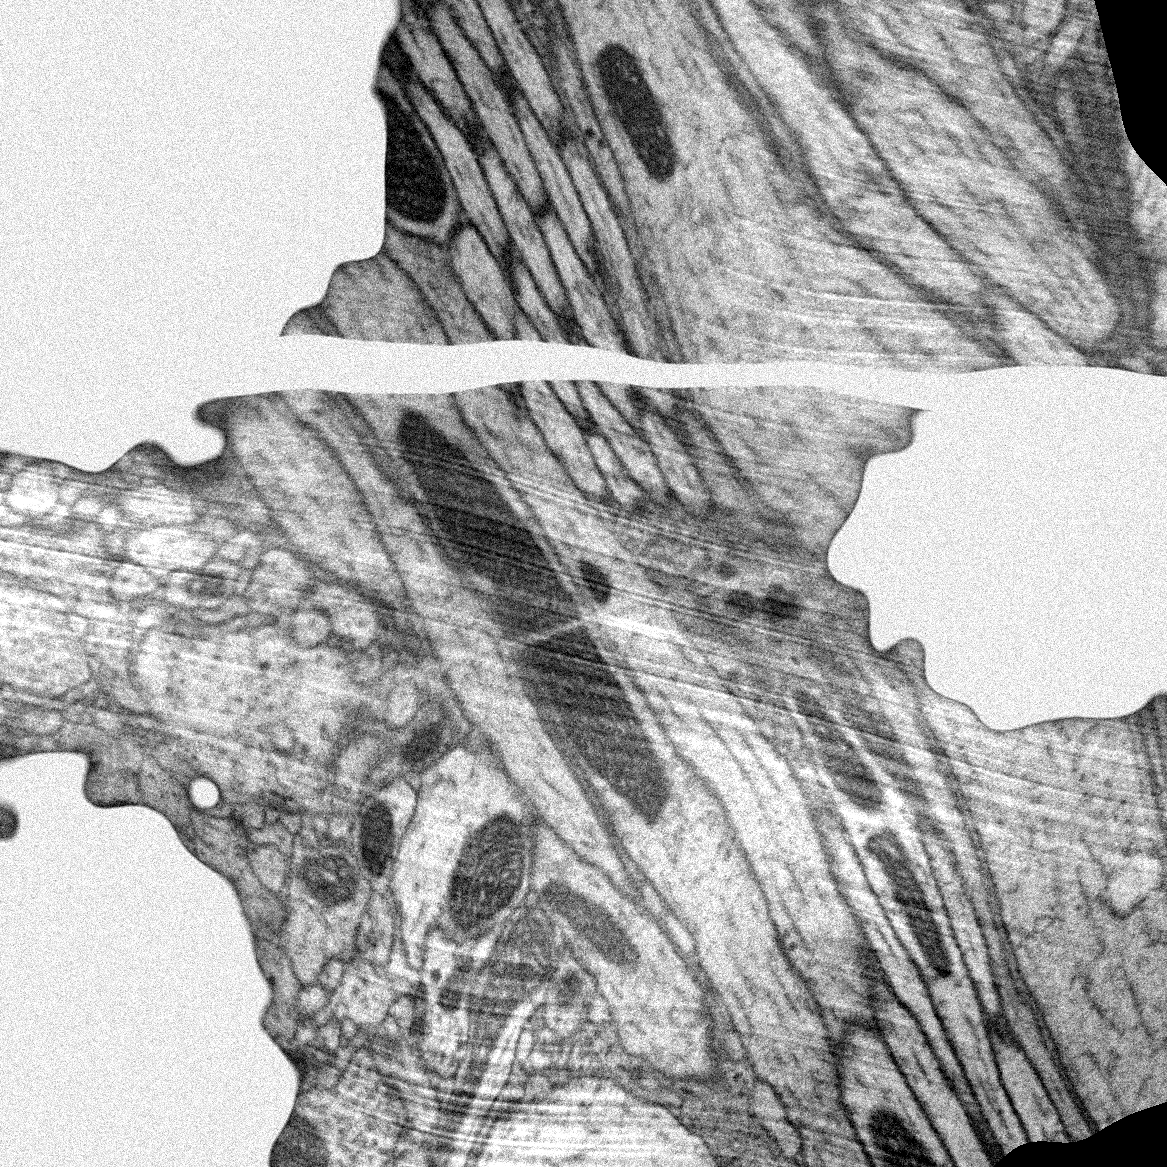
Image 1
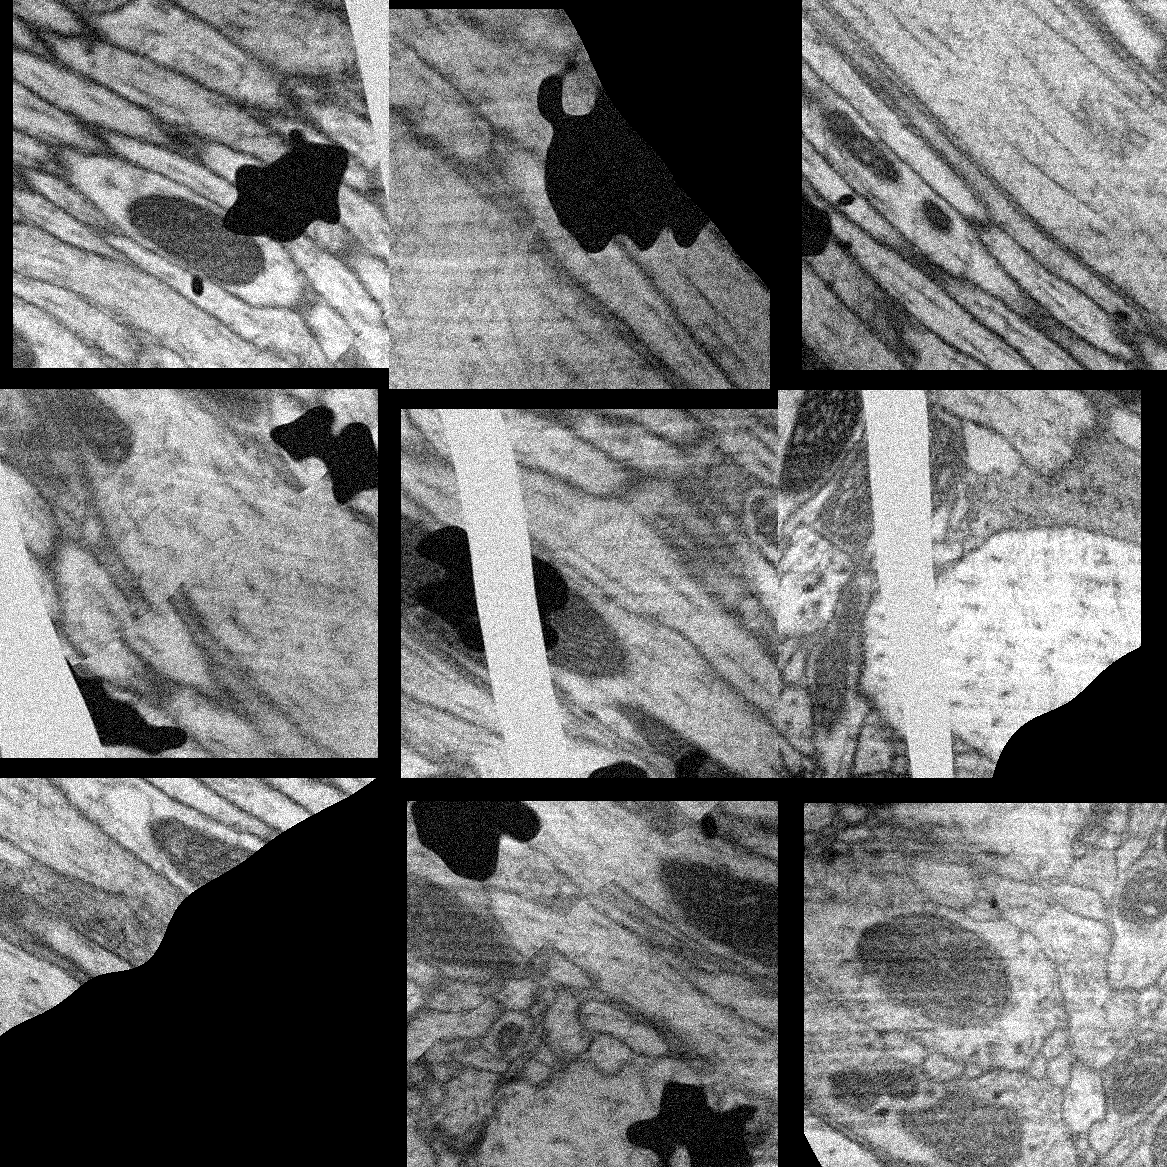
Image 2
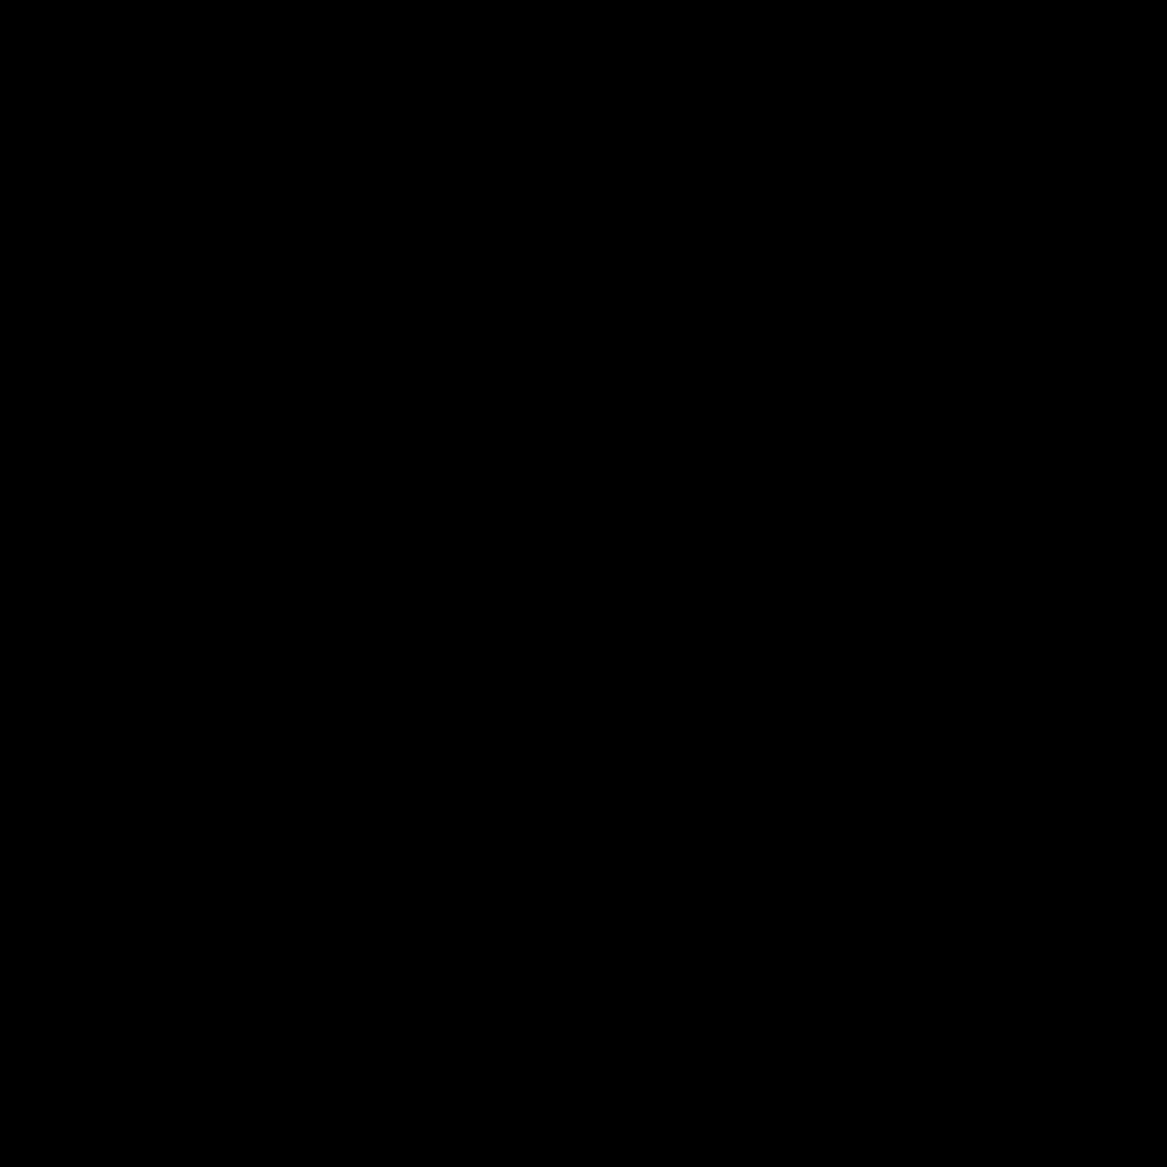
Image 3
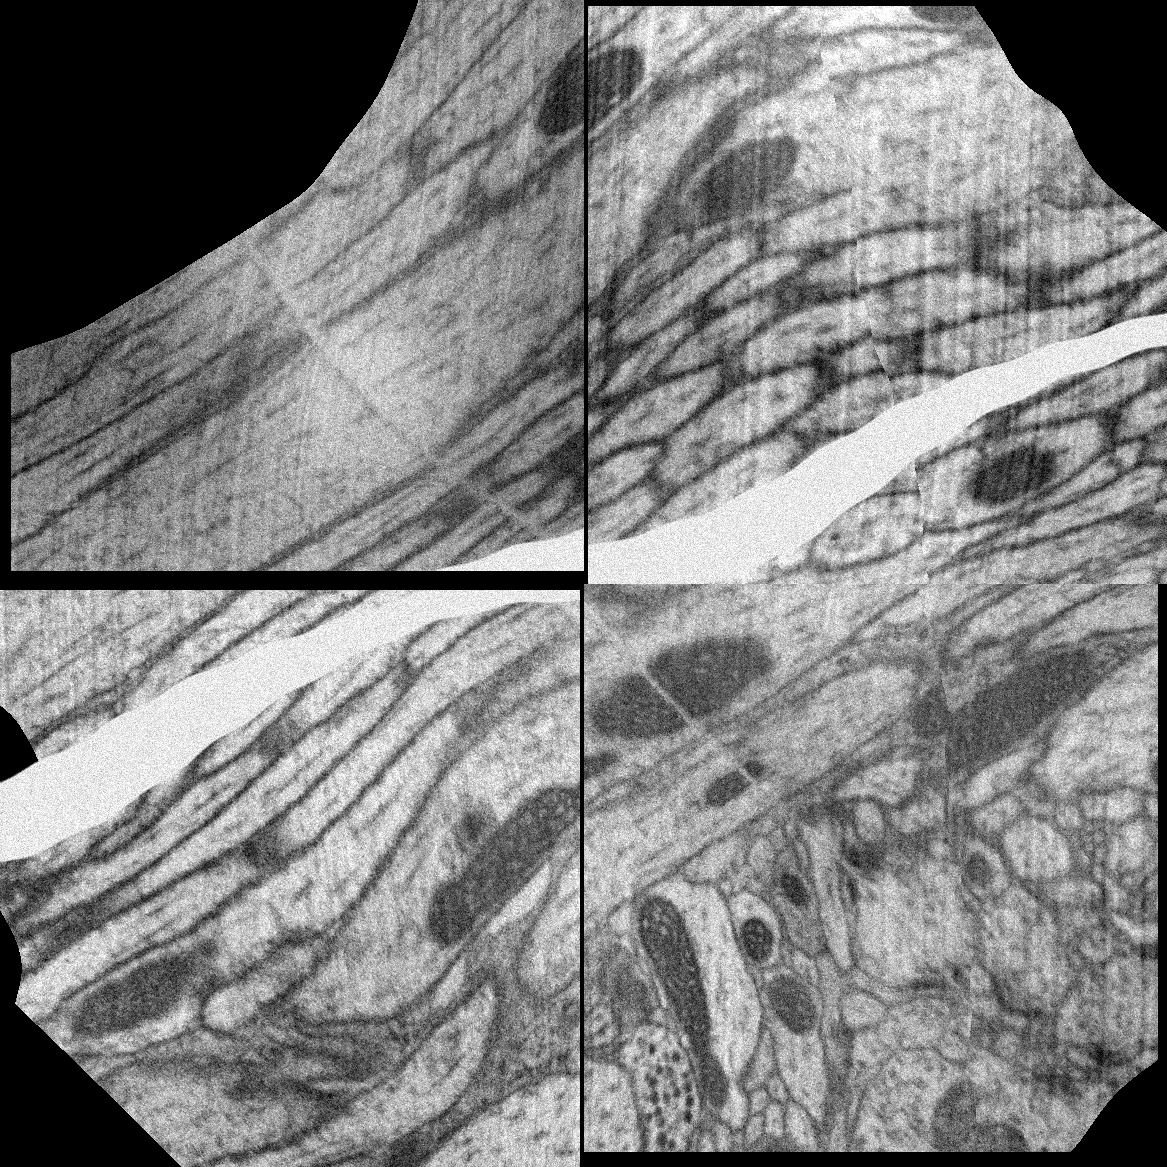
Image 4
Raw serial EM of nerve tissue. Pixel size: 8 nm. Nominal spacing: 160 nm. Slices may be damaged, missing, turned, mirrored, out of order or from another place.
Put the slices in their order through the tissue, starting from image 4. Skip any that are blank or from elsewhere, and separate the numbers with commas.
4, 2, 1

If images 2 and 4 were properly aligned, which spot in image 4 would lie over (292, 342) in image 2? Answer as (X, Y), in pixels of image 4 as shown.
(898, 515)

